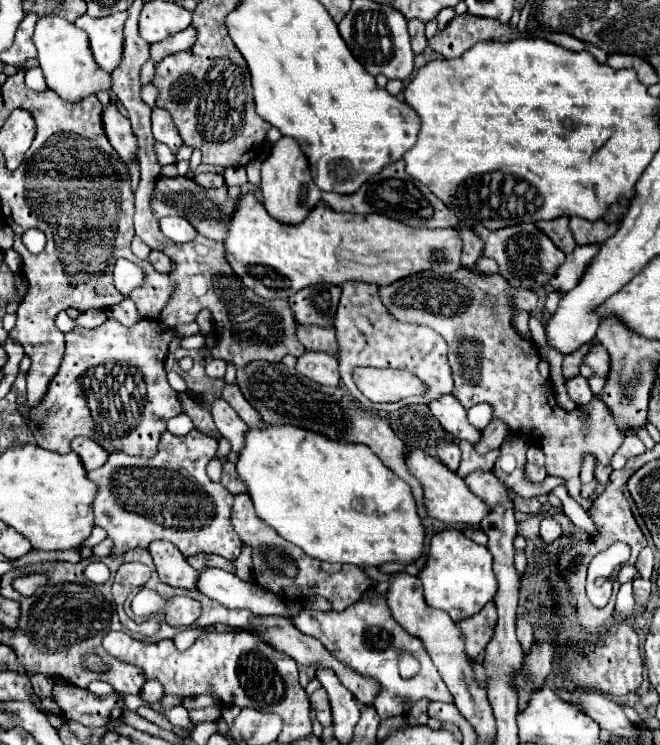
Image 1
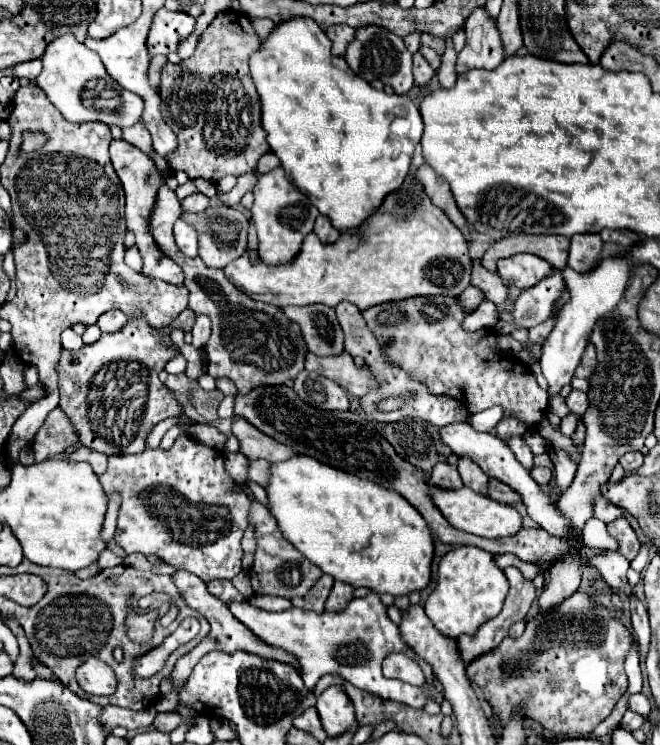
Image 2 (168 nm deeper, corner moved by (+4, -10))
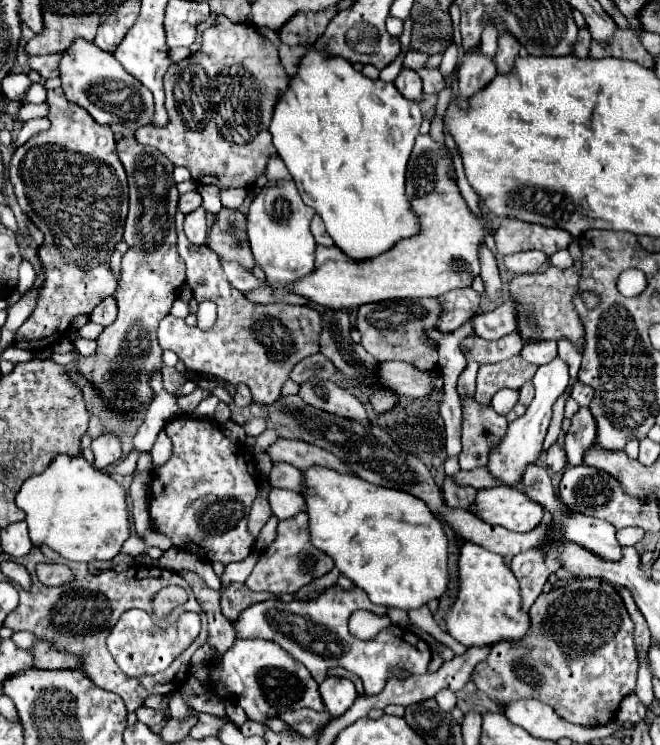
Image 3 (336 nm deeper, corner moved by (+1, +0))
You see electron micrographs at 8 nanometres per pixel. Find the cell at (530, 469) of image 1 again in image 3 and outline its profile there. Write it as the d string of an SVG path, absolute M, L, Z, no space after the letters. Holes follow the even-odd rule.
M553 444L553 446L549 448L549 452L547 452L545 464L547 464L547 468L551 468L553 472L561 472L561 470L567 466L567 454L565 454L563 446Z

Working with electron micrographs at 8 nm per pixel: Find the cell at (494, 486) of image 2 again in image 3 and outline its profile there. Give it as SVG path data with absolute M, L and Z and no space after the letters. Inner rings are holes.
M475 468L475 470L461 470L453 476L453 482L459 486L473 486L475 490L483 490L483 488L491 488L491 486L499 486L499 482L495 482L489 476L487 468Z

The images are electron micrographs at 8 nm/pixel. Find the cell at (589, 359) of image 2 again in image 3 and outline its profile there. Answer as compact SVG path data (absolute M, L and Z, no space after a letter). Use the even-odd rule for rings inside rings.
M577 240L569 246L569 252L575 258L575 264L567 270L559 270L551 266L547 272L537 274L519 274L509 282L509 294L515 298L515 318L517 318L517 332L521 334L523 344L539 342L539 340L561 340L569 338L583 350L583 324L573 308L573 296L579 292L579 258L581 250Z

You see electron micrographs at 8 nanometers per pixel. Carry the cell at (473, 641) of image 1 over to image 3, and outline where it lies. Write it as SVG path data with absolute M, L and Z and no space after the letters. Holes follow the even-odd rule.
M597 578L569 580L567 584L557 586L549 594L541 594L535 600L535 618L531 620L527 638L523 638L521 642L495 644L489 656L475 666L471 680L501 708L505 708L513 700L535 698L549 704L563 720L571 724L603 726L615 718L621 700L635 690L639 662L633 642L633 630L635 626L613 584Z

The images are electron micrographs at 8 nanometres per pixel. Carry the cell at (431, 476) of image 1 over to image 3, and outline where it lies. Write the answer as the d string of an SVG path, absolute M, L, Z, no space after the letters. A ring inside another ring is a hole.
M493 486L477 492L475 516L487 524L499 524L513 532L531 532L543 520L545 508L525 492L509 486Z

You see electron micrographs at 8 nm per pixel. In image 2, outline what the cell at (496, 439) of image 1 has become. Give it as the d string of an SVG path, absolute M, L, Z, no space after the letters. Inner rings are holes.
M502 418L496 426L496 436L502 438L504 442L508 442L514 436L522 436L528 428L518 420L518 418Z

